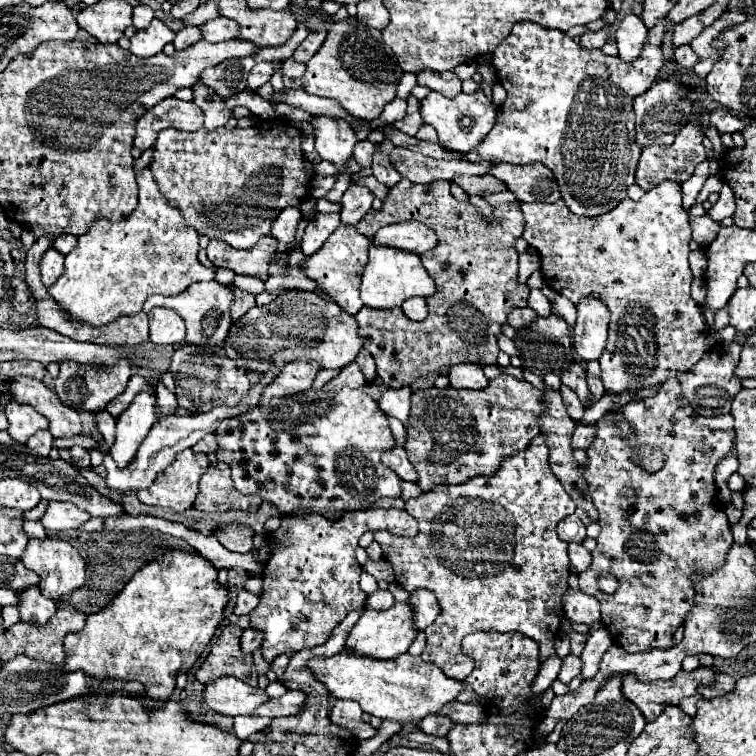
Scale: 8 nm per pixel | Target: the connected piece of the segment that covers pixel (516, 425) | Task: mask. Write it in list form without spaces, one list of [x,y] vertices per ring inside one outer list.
[[[500,374],[482,390],[456,390],[456,388],[426,388],[416,390],[410,398],[412,410],[410,418],[404,424],[406,428],[406,444],[404,450],[408,460],[412,462],[418,474],[418,486],[426,492],[436,484],[458,484],[466,482],[472,476],[488,476],[496,472],[500,462],[516,452],[528,448],[528,442],[538,436],[538,418],[544,412],[542,392],[528,384],[526,380],[518,380],[508,374]]]

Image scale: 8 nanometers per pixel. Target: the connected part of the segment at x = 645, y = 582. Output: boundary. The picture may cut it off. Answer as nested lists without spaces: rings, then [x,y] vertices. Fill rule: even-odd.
[[[676,378],[668,380],[668,386],[662,386],[654,398],[644,398],[638,402],[628,402],[622,410],[622,418],[632,422],[636,428],[636,442],[658,446],[668,456],[664,470],[648,474],[628,458],[628,448],[624,448],[618,430],[604,420],[598,422],[598,436],[586,448],[588,460],[580,464],[580,472],[590,486],[594,506],[600,512],[602,532],[598,536],[598,546],[592,552],[592,566],[578,574],[580,590],[592,594],[602,606],[602,624],[610,632],[616,644],[622,644],[626,652],[648,652],[652,648],[668,650],[672,648],[672,636],[682,626],[684,616],[694,606],[694,590],[688,584],[692,570],[708,568],[716,570],[724,558],[726,550],[732,546],[732,532],[728,528],[728,518],[722,508],[714,506],[716,486],[714,486],[714,468],[720,458],[730,454],[734,446],[734,422],[732,416],[698,416],[694,410],[688,410],[688,400],[680,394],[680,382]],[[602,572],[614,574],[620,582],[616,594],[604,594],[598,590],[598,576]]]

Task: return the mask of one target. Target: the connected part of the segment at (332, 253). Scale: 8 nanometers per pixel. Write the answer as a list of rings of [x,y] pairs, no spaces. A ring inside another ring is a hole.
[[[340,226],[336,232],[330,234],[330,238],[324,242],[324,246],[318,252],[306,256],[306,260],[300,262],[300,268],[322,294],[330,296],[348,314],[356,314],[364,306],[358,288],[360,288],[360,274],[364,270],[364,262],[368,262],[368,246],[370,242],[364,240],[364,236],[360,236],[354,226]]]

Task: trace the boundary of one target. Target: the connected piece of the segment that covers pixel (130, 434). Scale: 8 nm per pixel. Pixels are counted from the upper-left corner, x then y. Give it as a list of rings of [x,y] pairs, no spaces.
[[[150,384],[150,390],[136,394],[132,404],[118,416],[116,424],[116,442],[110,448],[110,456],[118,466],[126,466],[134,460],[140,442],[146,438],[148,430],[156,422],[156,388]]]

